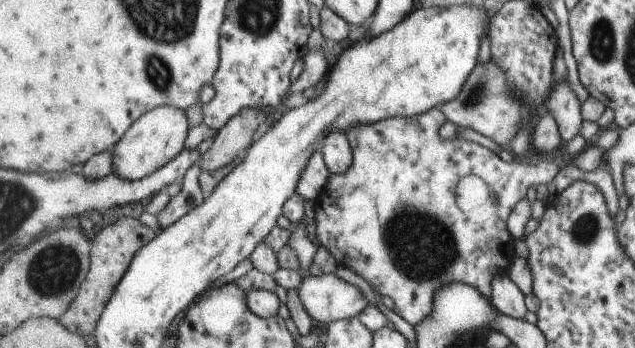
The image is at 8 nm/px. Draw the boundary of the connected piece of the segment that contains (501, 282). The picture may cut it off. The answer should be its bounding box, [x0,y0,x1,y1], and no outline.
[491,272,528,319]

